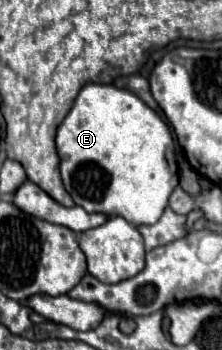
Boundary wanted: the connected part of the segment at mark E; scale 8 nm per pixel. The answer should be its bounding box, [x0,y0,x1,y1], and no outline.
[56,83,178,227]

